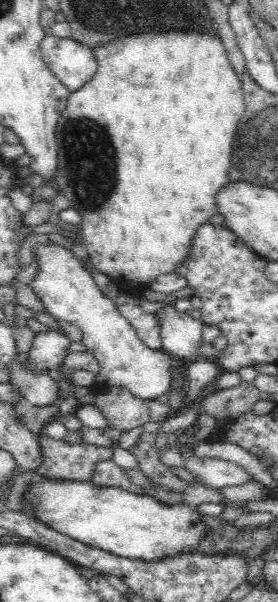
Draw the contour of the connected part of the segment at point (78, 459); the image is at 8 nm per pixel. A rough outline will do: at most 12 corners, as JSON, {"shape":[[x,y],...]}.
{"shape":[[42,431],[37,475],[89,480],[109,447],[67,442]]}

